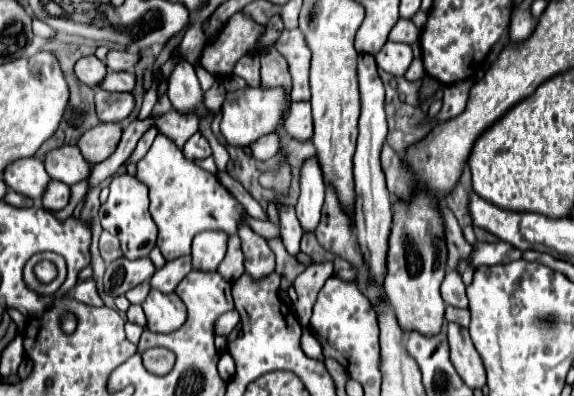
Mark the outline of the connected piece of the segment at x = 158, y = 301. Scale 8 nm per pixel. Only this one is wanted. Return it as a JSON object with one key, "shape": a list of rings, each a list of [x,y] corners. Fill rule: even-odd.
{"shape":[[[150,290],[148,298],[142,302],[142,308],[152,332],[172,332],[186,320],[186,306],[174,292],[162,294],[158,290]]]}

